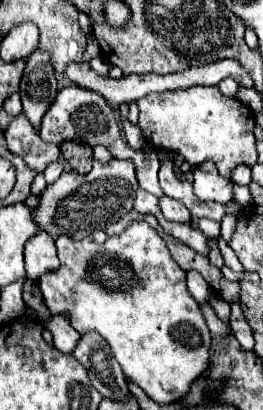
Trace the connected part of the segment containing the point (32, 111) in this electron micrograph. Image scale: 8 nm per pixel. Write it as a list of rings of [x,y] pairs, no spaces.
[[[35,50],[27,58],[27,66],[19,84],[19,96],[23,114],[35,126],[35,130],[39,130],[45,112],[57,96],[57,80],[53,66],[49,66],[49,54]]]

